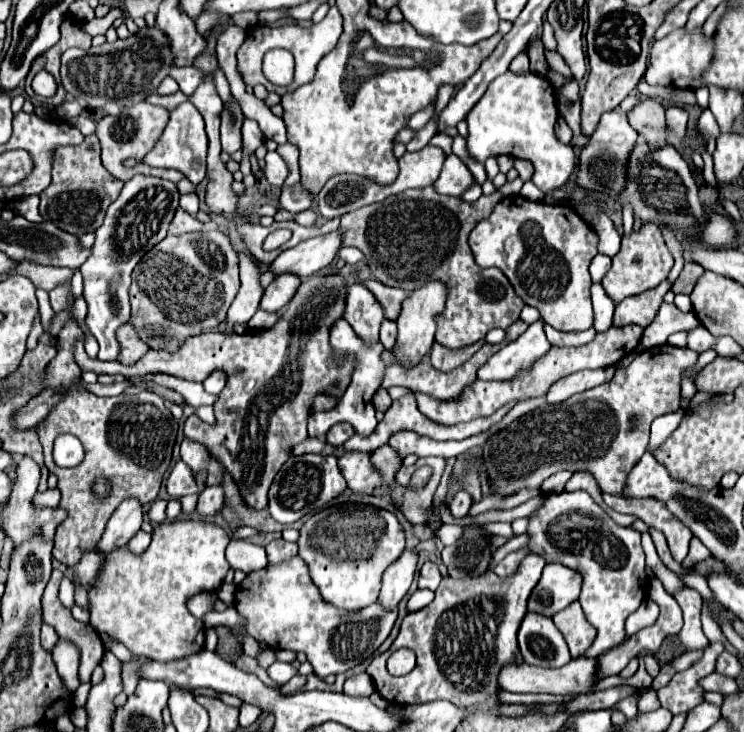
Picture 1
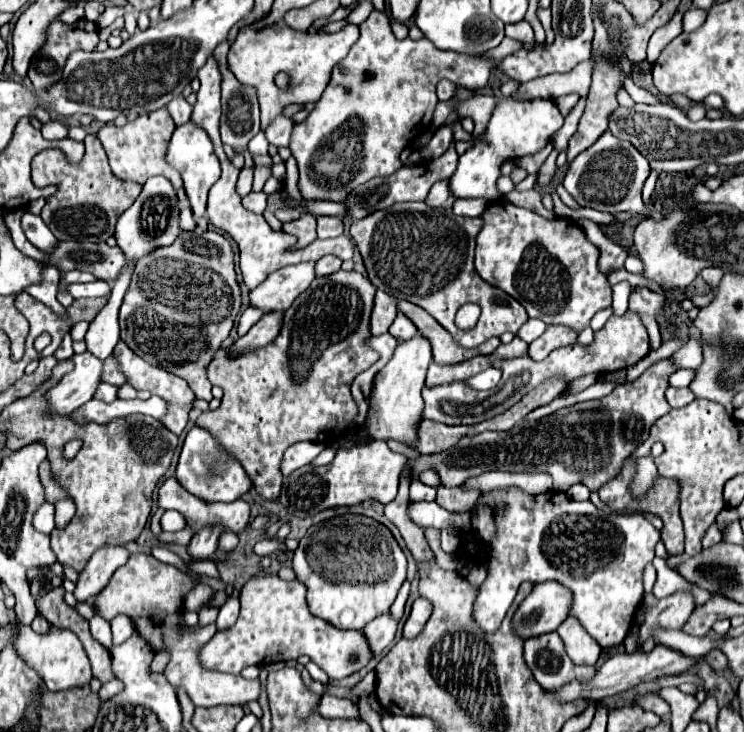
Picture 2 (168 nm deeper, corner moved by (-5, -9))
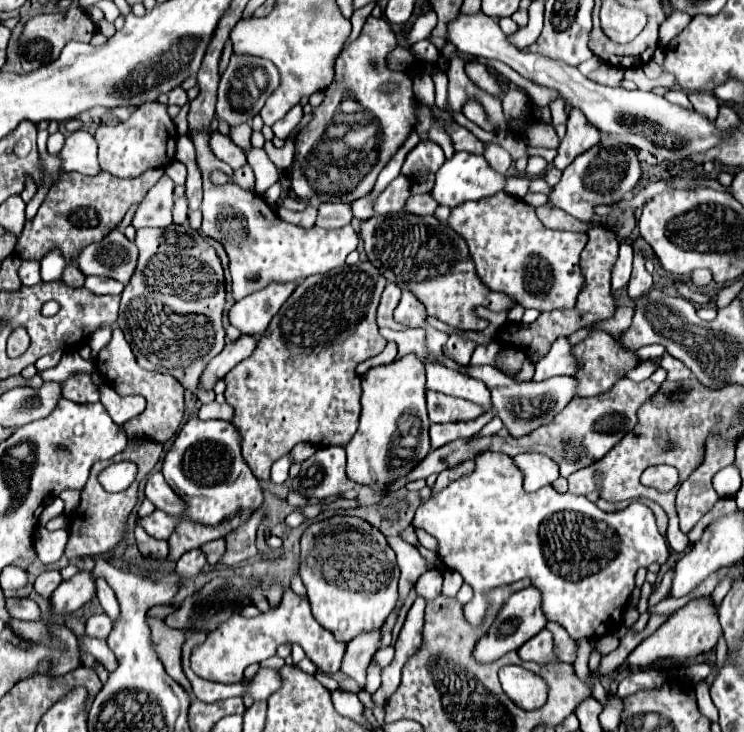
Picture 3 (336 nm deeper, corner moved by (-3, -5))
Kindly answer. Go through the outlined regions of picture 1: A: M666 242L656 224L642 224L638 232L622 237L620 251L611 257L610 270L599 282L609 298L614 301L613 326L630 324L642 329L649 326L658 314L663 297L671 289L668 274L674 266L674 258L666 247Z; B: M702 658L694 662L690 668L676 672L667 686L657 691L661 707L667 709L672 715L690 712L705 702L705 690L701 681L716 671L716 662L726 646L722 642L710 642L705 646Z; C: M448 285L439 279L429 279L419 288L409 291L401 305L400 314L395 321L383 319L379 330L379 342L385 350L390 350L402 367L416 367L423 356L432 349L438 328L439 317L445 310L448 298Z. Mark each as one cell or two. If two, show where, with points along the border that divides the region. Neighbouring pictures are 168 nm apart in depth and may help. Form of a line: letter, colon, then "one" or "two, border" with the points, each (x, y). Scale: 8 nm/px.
A: two, border (667, 279), (639, 293), (628, 295), (615, 305)
B: one
C: two, border (395, 321), (396, 339), (391, 351)

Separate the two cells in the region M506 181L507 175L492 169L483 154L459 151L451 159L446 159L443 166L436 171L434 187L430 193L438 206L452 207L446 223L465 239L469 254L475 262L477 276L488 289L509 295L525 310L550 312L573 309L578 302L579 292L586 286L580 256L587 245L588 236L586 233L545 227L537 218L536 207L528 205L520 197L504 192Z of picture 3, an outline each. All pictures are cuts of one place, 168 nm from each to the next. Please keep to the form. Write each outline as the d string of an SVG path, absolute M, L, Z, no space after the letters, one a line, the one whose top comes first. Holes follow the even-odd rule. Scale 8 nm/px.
M467 151L456 152L451 159L446 159L443 166L436 171L434 187L431 195L438 206L458 207L461 203L474 202L479 199L491 198L491 195L504 191L507 175L492 169L483 154L471 154Z
M504 191L491 195L491 198L459 204L458 207L452 208L446 223L465 239L469 254L475 262L477 276L491 291L509 295L525 310L537 309L539 312L570 310L577 304L579 292L586 286L586 277L580 263L581 253L588 241L586 233L545 227L537 218L536 207Z

